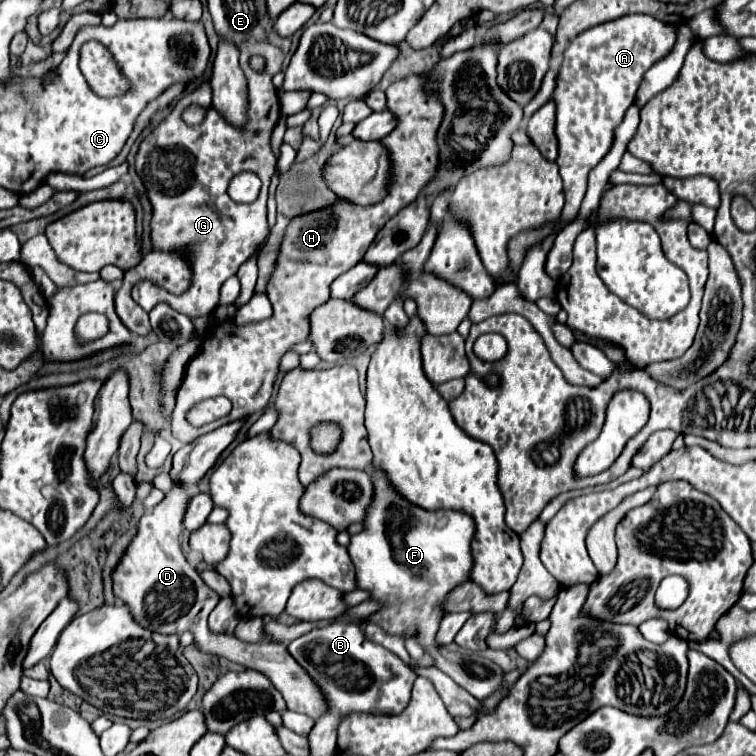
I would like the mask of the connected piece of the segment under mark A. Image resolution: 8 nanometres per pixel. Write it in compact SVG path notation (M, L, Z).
M624 15L580 33L566 47L552 95L552 101L556 103L556 163L566 195L566 205L560 215L562 221L572 221L578 215L588 187L588 173L610 151L614 131L622 123L626 109L634 103L644 73L670 53L674 41L676 25L662 23L650 15Z

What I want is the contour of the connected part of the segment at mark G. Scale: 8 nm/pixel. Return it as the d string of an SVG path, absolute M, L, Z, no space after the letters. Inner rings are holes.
M244 43L244 47L240 49L240 65L242 65L242 69L246 73L246 79L248 79L248 99L250 99L250 121L248 121L248 127L244 127L240 131L228 127L228 123L224 123L222 115L218 111L214 111L214 107L212 107L210 83L202 83L202 85L198 85L198 89L194 89L192 93L182 97L176 103L174 111L166 117L166 121L162 121L142 141L142 145L138 149L138 155L136 155L136 171L142 177L142 181L146 181L148 197L150 197L150 203L154 207L152 235L150 235L152 237L152 245L154 245L154 249L164 249L164 251L168 251L168 247L188 247L188 251L192 251L192 257L196 257L196 259L192 259L192 263L196 263L194 283L180 297L170 295L166 289L162 289L160 285L154 285L148 279L138 281L138 284L132 289L132 299L144 311L154 309L158 303L166 303L174 311L178 311L178 313L182 313L182 315L186 315L190 319L206 317L206 315L210 315L218 307L222 283L228 277L236 275L236 271L238 271L238 267L242 263L246 263L250 257L260 253L262 243L270 235L268 219L266 219L266 201L268 201L270 177L272 177L272 173L276 169L276 159L274 159L274 153L270 149L270 135L272 135L272 129L276 127L276 123L280 119L280 101L278 101L276 87L272 85L272 77L282 69L282 63L284 63L284 53L276 45L270 45L270 43ZM256 55L264 59L264 69L260 69L260 71L254 71L250 67L250 59L256 57ZM190 105L206 107L206 117L204 117L202 123L188 125L182 119L184 109L190 107ZM240 171L252 171L262 181L260 195L258 195L258 199L254 203L236 203L226 193L230 179L234 175L238 175Z

